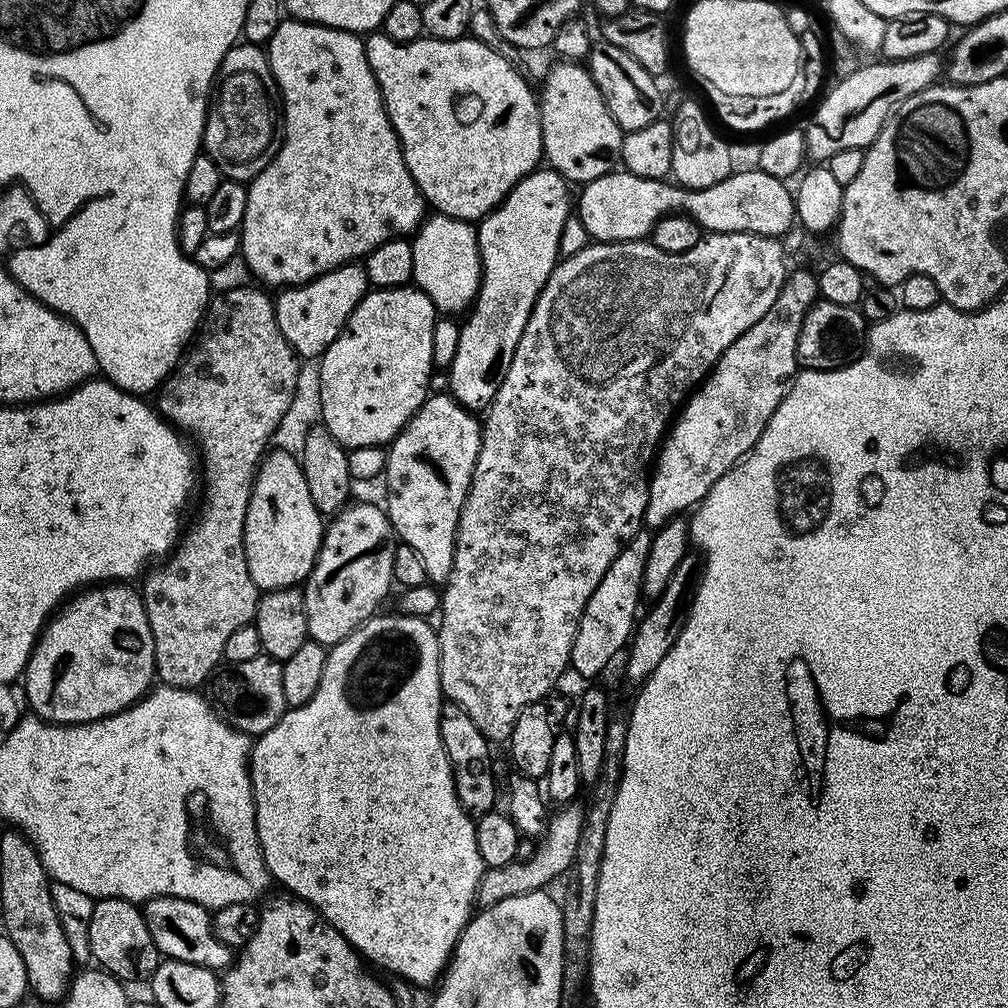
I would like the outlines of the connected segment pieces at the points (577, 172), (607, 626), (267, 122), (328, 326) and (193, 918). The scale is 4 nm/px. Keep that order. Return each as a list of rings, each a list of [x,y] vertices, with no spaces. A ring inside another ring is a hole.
[[[556,62],[549,67],[548,75],[542,81],[538,92],[540,106],[540,129],[544,150],[543,159],[553,169],[556,169],[566,181],[577,180],[577,185],[583,186],[588,181],[598,178],[602,174],[613,171],[614,165],[620,160],[620,145],[624,143],[625,133],[614,122],[609,114],[608,107],[604,104],[598,86],[592,80],[592,73],[580,62]]]
[[[641,530],[624,545],[624,549],[610,562],[610,570],[602,574],[602,582],[594,586],[590,602],[586,602],[584,612],[580,615],[578,630],[574,634],[572,647],[571,671],[580,676],[596,676],[608,668],[608,663],[625,651],[626,645],[638,623],[636,607],[642,601],[642,574],[646,566],[646,554],[650,554],[652,532]]]
[[[237,43],[220,63],[218,87],[204,124],[205,141],[212,143],[210,155],[227,179],[251,182],[276,156],[281,136],[278,89],[265,49],[259,44]]]
[[[360,262],[342,264],[339,268],[314,277],[307,284],[285,287],[274,300],[278,330],[282,330],[297,357],[319,358],[338,338],[350,314],[369,290],[368,272]]]
[[[156,896],[142,904],[144,921],[158,946],[161,957],[178,962],[194,962],[194,966],[206,966],[213,970],[224,970],[233,963],[233,949],[228,948],[214,934],[212,912],[198,902],[173,896]]]

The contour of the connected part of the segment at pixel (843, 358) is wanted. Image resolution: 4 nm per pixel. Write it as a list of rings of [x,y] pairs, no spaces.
[[[817,299],[804,315],[802,330],[796,343],[796,363],[809,372],[829,372],[852,363],[865,348],[866,321],[861,309],[838,306],[838,302]]]

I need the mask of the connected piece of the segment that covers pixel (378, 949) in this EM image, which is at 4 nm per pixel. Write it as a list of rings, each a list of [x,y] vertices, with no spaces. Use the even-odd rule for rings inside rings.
[[[377,614],[349,634],[344,640],[327,649],[326,666],[322,670],[322,682],[310,702],[301,708],[289,708],[282,719],[270,730],[255,737],[250,748],[248,773],[252,779],[252,797],[256,803],[256,834],[260,840],[258,852],[264,855],[268,872],[297,900],[305,900],[334,926],[365,961],[377,964],[414,986],[435,985],[443,977],[452,951],[460,941],[477,903],[476,891],[485,870],[485,862],[478,850],[477,821],[462,810],[452,777],[452,767],[442,746],[442,734],[438,730],[442,693],[440,690],[440,638],[428,620],[413,616]]]

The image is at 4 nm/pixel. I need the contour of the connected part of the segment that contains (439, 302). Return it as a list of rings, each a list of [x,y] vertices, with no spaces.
[[[432,214],[416,229],[410,243],[414,254],[412,279],[415,287],[425,292],[441,313],[463,313],[475,301],[476,293],[480,291],[481,265],[477,229],[469,221]]]

